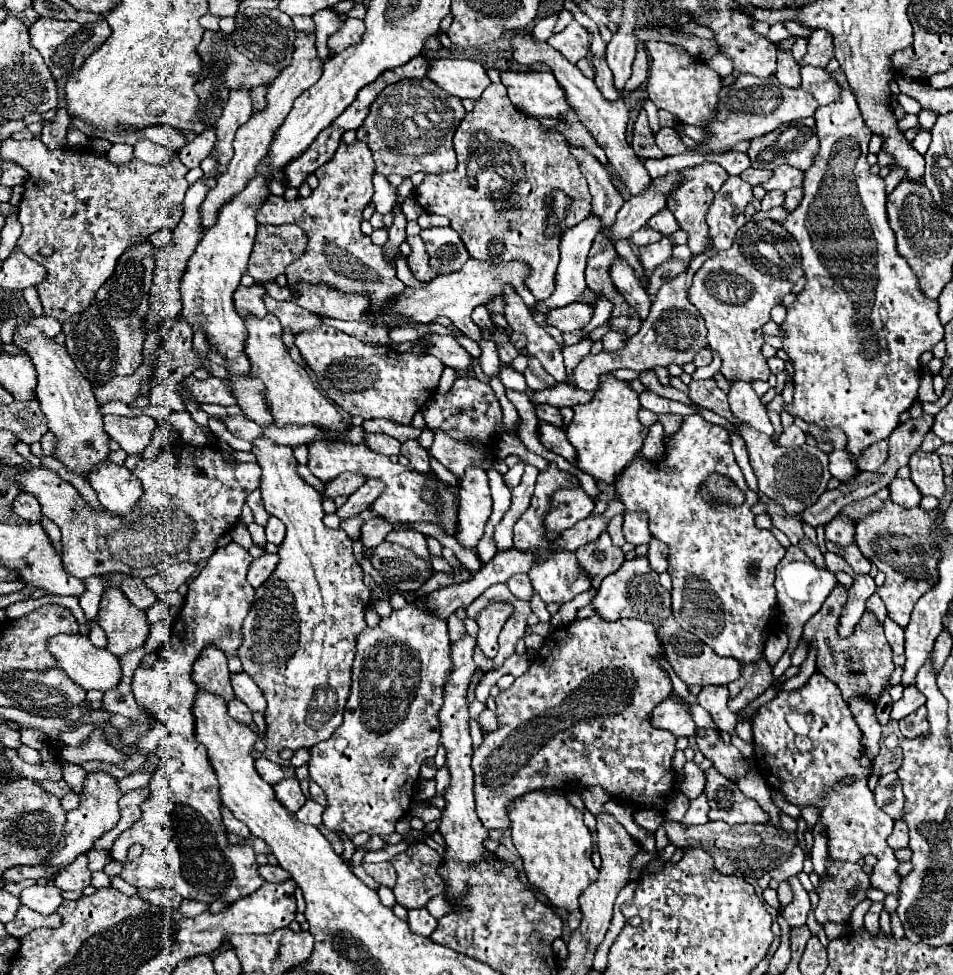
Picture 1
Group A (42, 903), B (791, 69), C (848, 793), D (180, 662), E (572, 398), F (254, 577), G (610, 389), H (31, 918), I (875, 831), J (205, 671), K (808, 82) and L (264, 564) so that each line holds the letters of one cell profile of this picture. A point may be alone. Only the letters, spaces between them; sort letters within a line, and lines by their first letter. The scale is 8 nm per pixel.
A
B
C I
D
E
F L
G
H
J
K

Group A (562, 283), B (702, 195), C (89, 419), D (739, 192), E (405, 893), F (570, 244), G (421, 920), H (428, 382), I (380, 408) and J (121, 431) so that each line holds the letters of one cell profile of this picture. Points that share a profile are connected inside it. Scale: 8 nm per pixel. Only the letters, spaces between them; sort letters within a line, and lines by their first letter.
A F
B
C
D
E
G
H I
J

